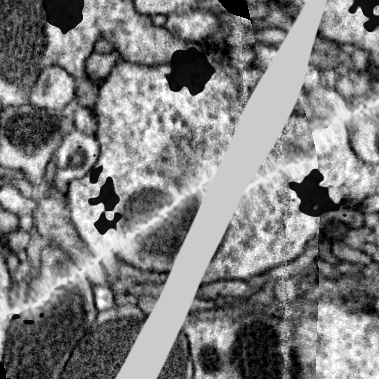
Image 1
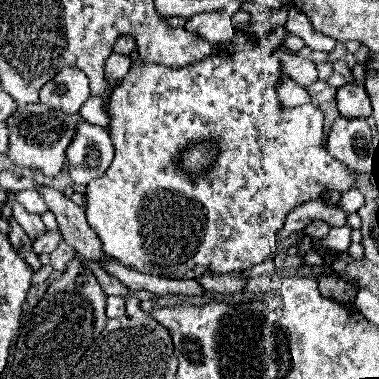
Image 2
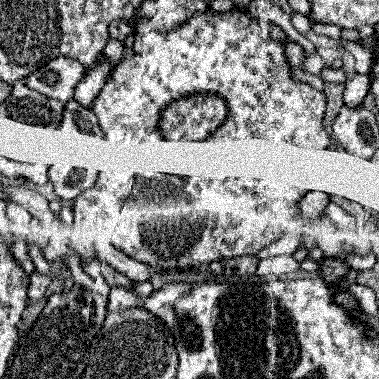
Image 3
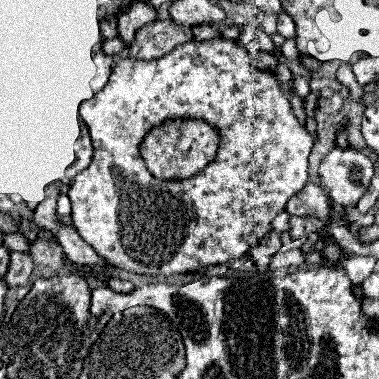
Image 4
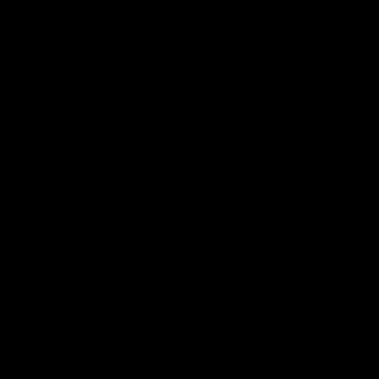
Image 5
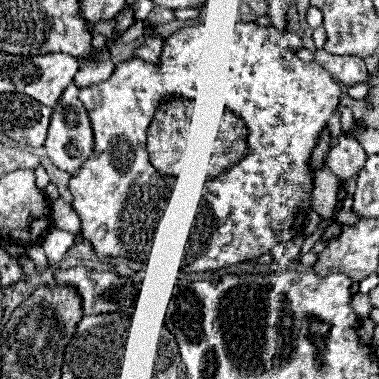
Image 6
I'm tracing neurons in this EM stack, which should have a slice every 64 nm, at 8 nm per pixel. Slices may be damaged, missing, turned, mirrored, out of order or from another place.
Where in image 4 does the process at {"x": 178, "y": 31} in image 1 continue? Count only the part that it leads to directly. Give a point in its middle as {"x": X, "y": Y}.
{"x": 188, "y": 11}

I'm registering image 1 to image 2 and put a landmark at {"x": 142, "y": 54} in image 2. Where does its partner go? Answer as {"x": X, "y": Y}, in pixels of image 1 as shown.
{"x": 123, "y": 53}

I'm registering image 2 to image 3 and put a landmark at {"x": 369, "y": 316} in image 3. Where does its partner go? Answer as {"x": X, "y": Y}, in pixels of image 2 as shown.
{"x": 363, "y": 302}

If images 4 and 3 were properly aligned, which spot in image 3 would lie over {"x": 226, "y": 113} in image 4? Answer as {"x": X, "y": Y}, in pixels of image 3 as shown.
{"x": 239, "y": 78}

